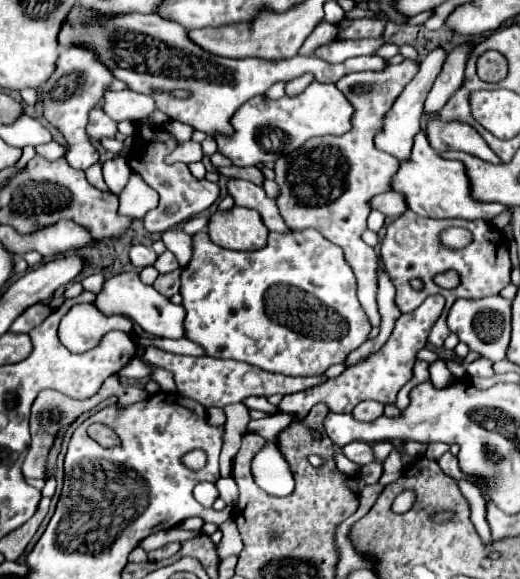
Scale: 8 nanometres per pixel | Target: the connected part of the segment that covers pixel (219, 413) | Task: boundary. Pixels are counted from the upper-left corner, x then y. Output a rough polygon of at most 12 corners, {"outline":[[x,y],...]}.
{"outline":[[222,408],[207,410],[207,422],[213,426],[225,424],[226,416]]}

